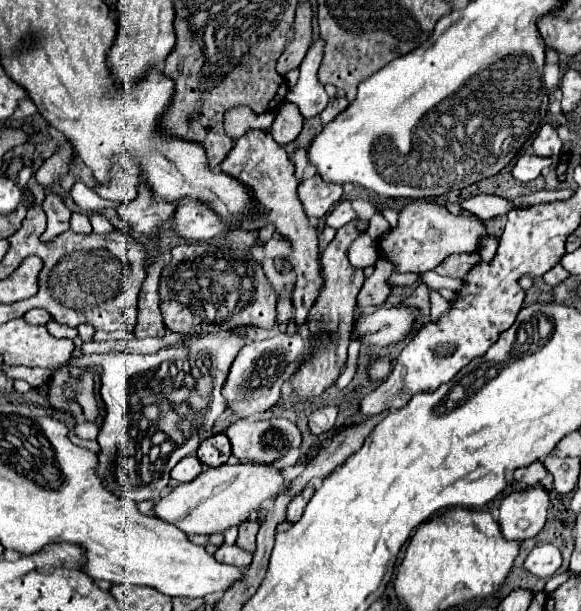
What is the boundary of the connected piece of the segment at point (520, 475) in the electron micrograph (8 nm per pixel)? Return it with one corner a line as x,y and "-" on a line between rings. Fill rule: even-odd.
537,460
537,462
533,462
533,464
529,464
529,466
523,466
523,468
519,468
519,470
515,470
515,480
519,482
525,482
527,486
533,486
533,484
537,484
539,480
543,480
547,476
547,470
543,468
543,464

